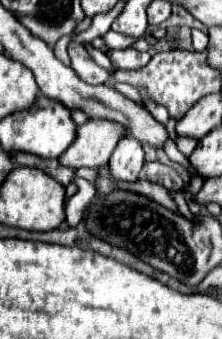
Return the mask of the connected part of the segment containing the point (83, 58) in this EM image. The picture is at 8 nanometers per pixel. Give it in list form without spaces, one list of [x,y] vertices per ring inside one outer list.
[[[71,42],[68,48],[71,68],[77,70],[79,78],[87,84],[105,84],[109,80],[109,72],[93,62],[93,58],[87,54],[85,46],[79,42]]]

